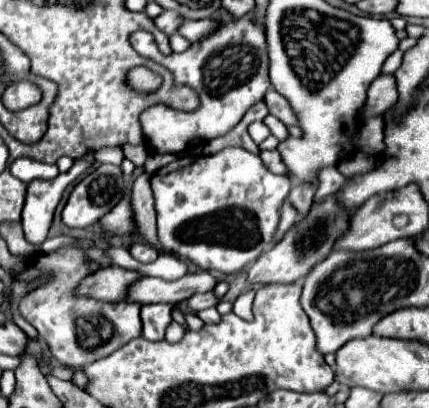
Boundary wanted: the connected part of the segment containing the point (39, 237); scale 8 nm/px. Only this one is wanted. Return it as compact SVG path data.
M93 154L74 160L74 166L58 174L54 180L32 180L28 184L28 196L22 210L22 228L30 244L42 244L48 236L54 210L62 198L66 186L76 180L94 163Z

